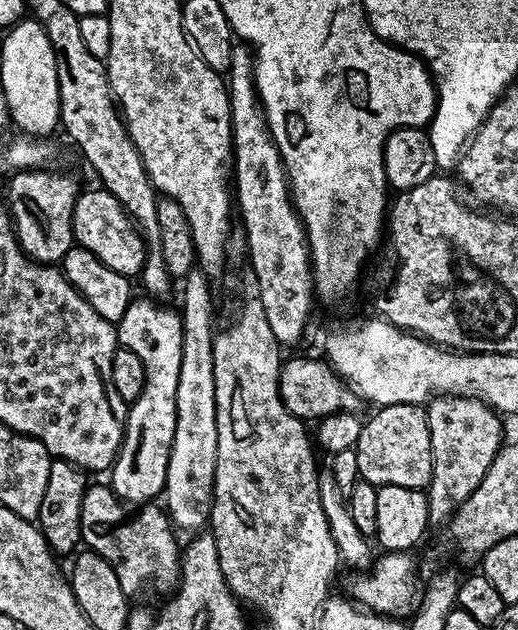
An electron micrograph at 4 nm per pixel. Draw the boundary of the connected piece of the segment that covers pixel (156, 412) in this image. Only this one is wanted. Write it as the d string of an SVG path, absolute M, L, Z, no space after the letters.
M134 298L127 313L115 325L120 346L131 349L143 361L143 393L128 404L125 432L116 461L111 468L111 486L126 504L152 503L165 490L167 461L175 437L175 393L179 389L179 365L183 357L183 329L181 316L176 310L164 307L164 302L152 298Z

